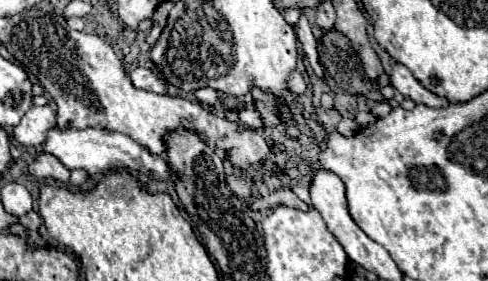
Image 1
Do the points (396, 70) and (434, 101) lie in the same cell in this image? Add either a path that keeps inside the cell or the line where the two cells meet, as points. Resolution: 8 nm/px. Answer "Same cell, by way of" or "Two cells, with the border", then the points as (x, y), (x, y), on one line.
Same cell, by way of (400, 81), (416, 86)

